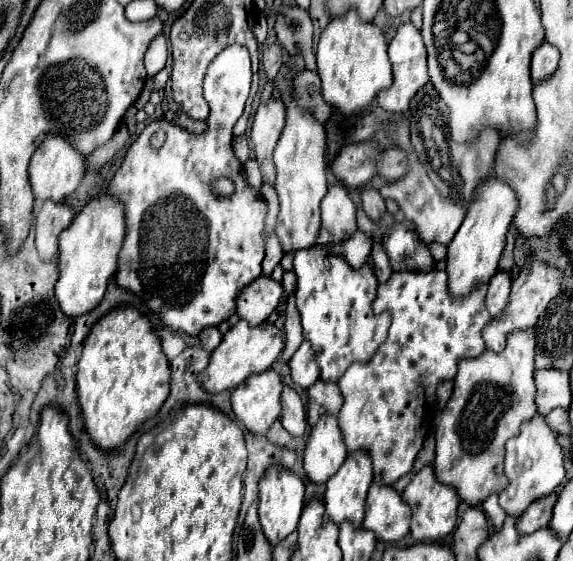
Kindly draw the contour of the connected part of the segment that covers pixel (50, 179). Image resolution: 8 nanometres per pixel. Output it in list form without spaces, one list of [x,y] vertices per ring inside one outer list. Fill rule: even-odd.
[[[47,136],[41,146],[35,150],[29,166],[29,178],[31,178],[31,188],[37,200],[53,200],[53,202],[63,202],[63,198],[71,196],[77,186],[81,184],[85,174],[85,156],[63,136]]]

